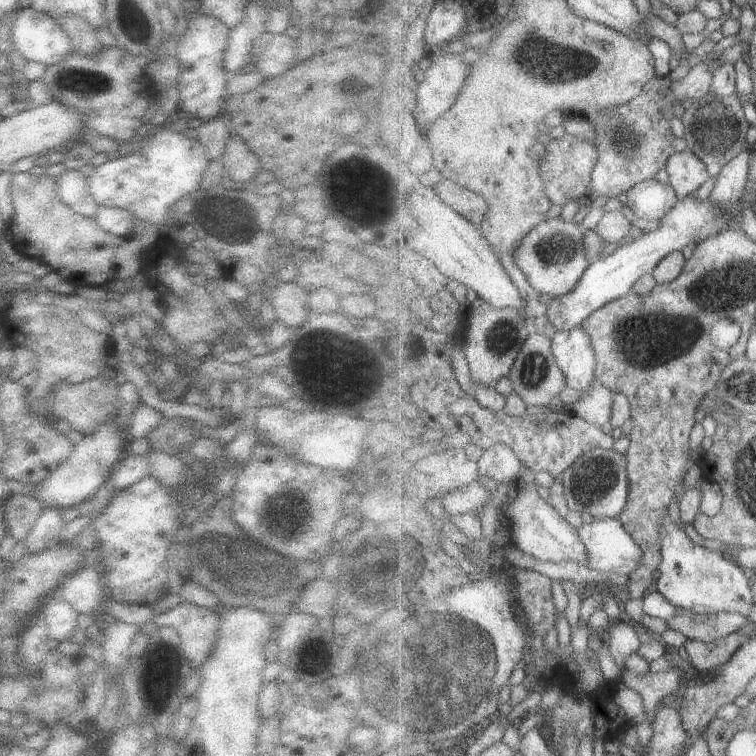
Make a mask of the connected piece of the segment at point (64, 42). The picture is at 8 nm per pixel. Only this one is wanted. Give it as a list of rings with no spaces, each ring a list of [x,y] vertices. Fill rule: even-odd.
[[[31,6],[20,9],[12,28],[12,44],[15,54],[27,61],[36,61],[46,67],[62,62],[75,46],[64,34],[62,27],[44,12]]]

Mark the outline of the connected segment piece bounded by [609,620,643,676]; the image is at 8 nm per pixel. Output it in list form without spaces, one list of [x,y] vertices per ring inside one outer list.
[[[614,620],[610,628],[611,634],[611,654],[618,666],[623,672],[626,671],[628,658],[638,653],[643,646],[638,632],[641,628],[635,623],[626,623],[626,621]]]

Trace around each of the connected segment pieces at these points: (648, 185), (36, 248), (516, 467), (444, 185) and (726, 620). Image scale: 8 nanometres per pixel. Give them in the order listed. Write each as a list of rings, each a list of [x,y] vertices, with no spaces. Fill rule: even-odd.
[[[658,179],[645,180],[627,193],[628,205],[646,222],[662,220],[681,201],[674,185]]]
[[[33,170],[18,172],[12,175],[11,196],[14,216],[8,226],[12,245],[19,256],[37,259],[46,263],[51,270],[74,287],[106,287],[116,276],[115,256],[124,237],[110,234],[98,226],[94,219],[78,214],[61,200],[56,188],[56,178],[51,174],[35,174]]]
[[[497,444],[485,450],[478,460],[480,476],[490,476],[497,484],[521,481],[526,467],[520,457],[507,444]]]
[[[450,179],[442,180],[436,186],[436,190],[446,204],[450,204],[460,214],[464,214],[466,218],[482,226],[490,210],[488,200],[484,196],[480,196],[480,194],[476,194],[476,192],[468,190],[465,186],[460,186]]]
[[[678,607],[678,612],[680,612],[678,616],[667,620],[670,628],[686,634],[689,639],[704,641],[708,644],[737,633],[751,621],[745,614],[732,611],[706,615]]]

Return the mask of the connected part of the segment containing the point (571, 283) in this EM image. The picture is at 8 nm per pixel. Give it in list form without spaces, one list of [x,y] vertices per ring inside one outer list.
[[[557,216],[544,220],[529,236],[526,236],[522,246],[513,256],[539,294],[548,294],[554,298],[566,296],[577,288],[592,264],[586,254],[586,242],[584,242],[587,232],[588,229],[582,222],[566,221]]]

